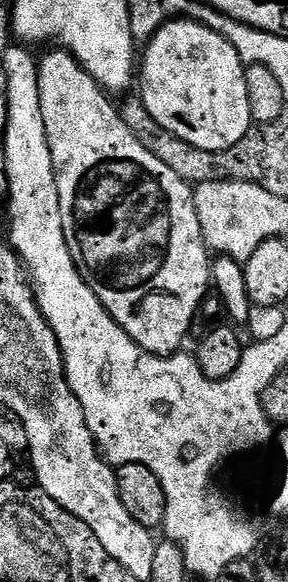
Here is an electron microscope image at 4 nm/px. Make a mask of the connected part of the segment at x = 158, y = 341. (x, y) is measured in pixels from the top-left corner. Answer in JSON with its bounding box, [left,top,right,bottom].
[38,48,212,354]

